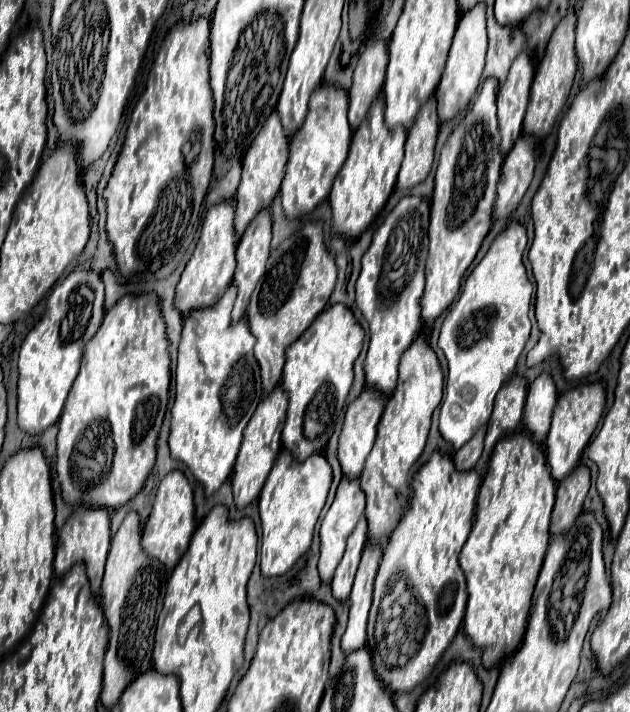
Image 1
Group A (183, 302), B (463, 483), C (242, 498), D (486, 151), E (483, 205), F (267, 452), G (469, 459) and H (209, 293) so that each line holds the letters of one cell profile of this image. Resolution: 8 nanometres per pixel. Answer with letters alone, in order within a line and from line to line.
A H
B
C F
D E
G

